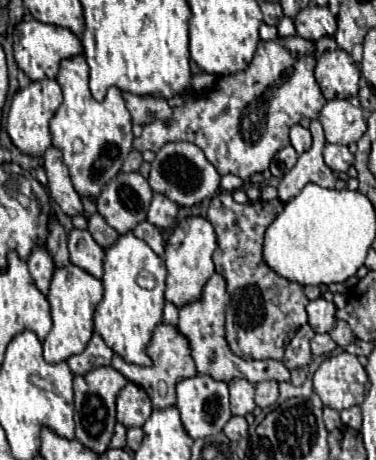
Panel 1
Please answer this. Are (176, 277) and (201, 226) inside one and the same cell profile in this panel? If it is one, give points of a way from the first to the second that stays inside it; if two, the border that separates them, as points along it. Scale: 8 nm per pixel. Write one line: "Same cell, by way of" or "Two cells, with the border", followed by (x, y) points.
Same cell, by way of (186, 249)

